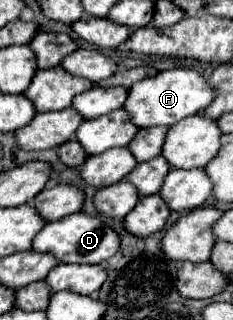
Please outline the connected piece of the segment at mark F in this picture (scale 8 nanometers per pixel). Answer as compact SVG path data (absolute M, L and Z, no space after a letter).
M169 69L161 71L145 81L139 81L129 89L129 99L125 103L125 111L133 117L133 123L139 127L153 127L153 125L175 125L181 119L205 109L217 89L207 83L207 79L197 73L195 69Z

